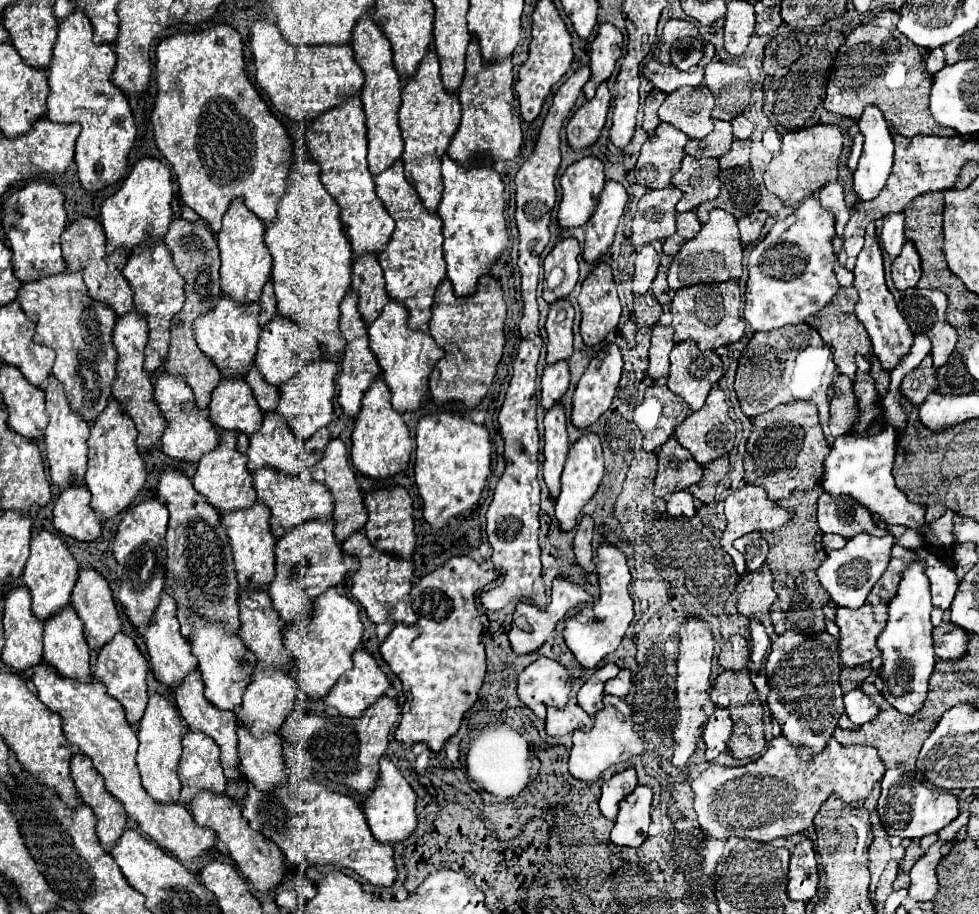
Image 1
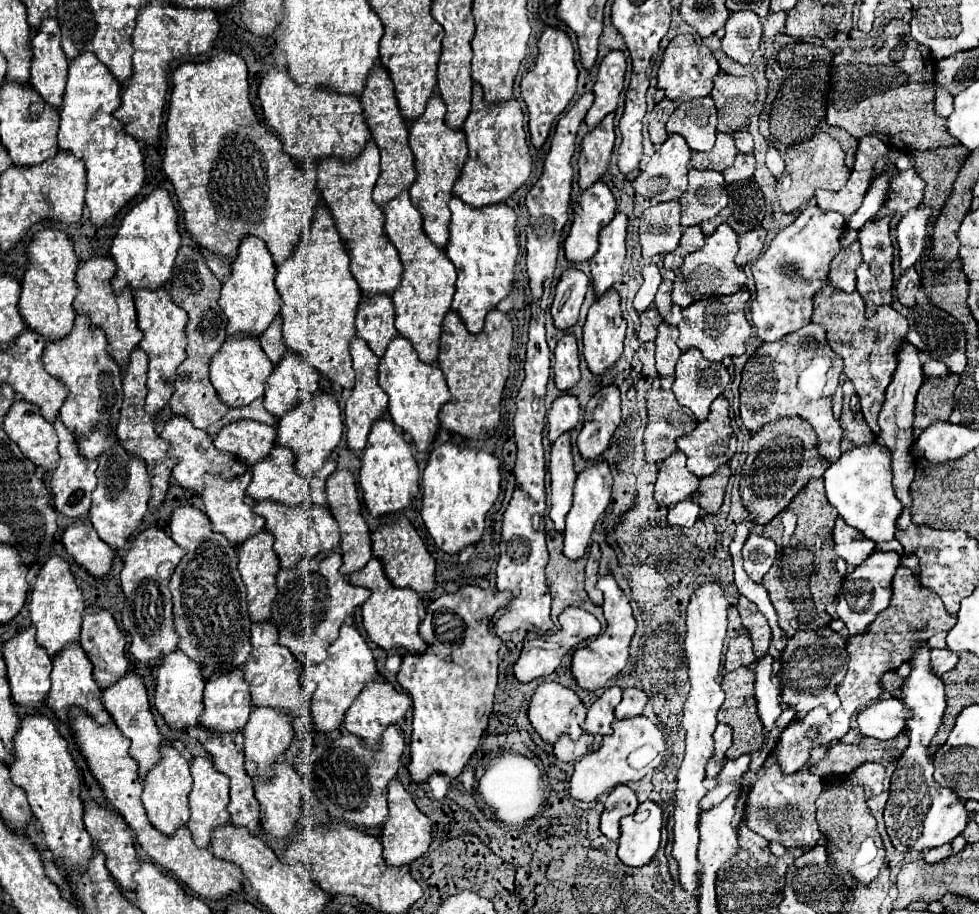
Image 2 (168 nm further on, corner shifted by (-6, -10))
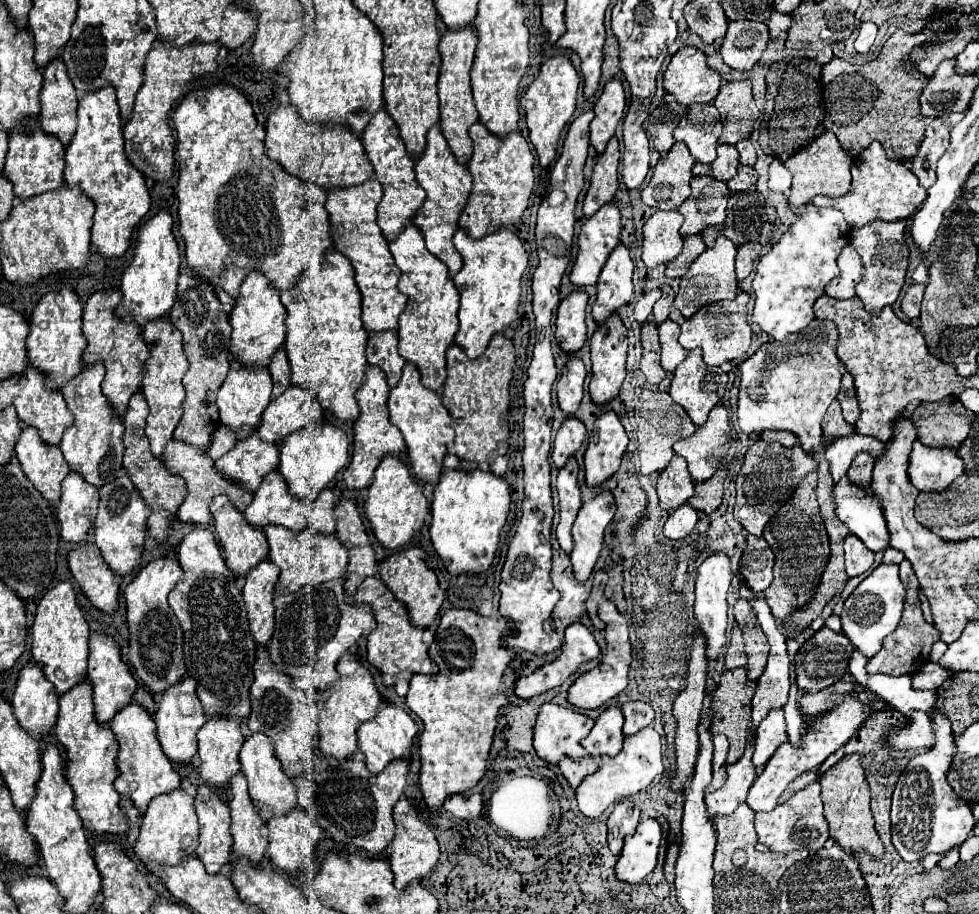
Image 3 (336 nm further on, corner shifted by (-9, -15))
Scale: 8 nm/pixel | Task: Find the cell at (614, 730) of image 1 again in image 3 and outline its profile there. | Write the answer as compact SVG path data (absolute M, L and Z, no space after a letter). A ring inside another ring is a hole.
M645 727L643 731L639 731L631 737L625 737L623 749L615 757L605 755L601 759L599 771L595 775L589 775L583 781L583 787L579 787L579 791L577 791L579 811L589 819L597 819L605 813L605 809L609 805L619 803L619 801L639 793L655 777L663 775L663 771L665 771L665 767L663 767L663 757L661 757L661 735L653 727Z

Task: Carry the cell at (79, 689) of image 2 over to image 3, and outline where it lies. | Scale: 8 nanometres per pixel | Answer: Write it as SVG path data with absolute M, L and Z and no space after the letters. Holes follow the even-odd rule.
M81 683L59 697L59 719L55 727L55 737L65 749L67 767L65 779L75 793L75 809L83 819L83 827L91 833L91 839L107 835L123 835L131 829L127 815L119 807L121 795L115 791L113 781L117 777L117 739L111 729L101 727L93 715L93 691L89 683Z

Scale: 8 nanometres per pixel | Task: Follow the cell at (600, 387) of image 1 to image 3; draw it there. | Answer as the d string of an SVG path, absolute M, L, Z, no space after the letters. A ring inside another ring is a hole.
M613 411L603 413L595 421L595 433L589 439L585 453L587 487L599 487L617 473L627 443L629 439L625 435L625 429Z

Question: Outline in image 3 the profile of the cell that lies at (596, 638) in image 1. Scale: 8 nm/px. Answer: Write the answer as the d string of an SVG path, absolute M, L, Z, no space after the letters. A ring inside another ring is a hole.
M603 599L603 603L599 605L599 617L605 621L605 641L607 641L607 647L605 647L605 653L599 661L597 667L593 667L591 671L583 673L569 689L569 695L567 695L567 701L573 705L573 707L579 707L579 709L597 709L601 705L605 705L609 699L617 697L625 687L627 687L627 673L629 673L629 665L631 665L631 643L629 643L629 627L627 627L627 621L625 617L617 611L617 607Z

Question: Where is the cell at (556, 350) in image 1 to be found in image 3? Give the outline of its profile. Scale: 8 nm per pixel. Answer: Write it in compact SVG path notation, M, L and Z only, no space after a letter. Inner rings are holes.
M575 355L567 361L563 367L563 373L557 381L557 399L559 407L565 417L573 417L579 409L579 403L583 399L583 381L585 381L585 365Z

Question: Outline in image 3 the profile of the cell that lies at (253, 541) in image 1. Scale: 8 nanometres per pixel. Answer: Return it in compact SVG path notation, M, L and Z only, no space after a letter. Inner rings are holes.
M265 559L247 575L243 587L243 601L249 615L251 635L259 645L267 645L275 629L275 607L273 607L273 589L277 583L279 569Z

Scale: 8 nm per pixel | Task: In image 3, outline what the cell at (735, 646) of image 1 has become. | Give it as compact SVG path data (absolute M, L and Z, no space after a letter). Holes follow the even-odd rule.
M733 627L731 629L731 635L729 635L727 649L725 649L725 667L727 669L745 667L745 663L747 663L747 657L745 657L745 651L743 651L741 629L739 627Z

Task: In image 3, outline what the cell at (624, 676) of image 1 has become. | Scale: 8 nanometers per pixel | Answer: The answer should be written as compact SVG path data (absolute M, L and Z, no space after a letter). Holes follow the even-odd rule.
M631 701L621 707L625 725L623 725L623 735L635 735L643 727L647 727L653 721L653 707L643 703L643 701Z

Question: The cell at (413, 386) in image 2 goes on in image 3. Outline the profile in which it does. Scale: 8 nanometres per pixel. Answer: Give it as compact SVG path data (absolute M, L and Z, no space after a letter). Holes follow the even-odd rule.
M407 363L399 385L395 389L391 389L387 405L389 405L391 423L405 437L407 455L409 455L409 461L411 461L415 481L419 481L423 485L427 485L427 483L435 485L441 477L441 465L443 465L443 457L447 453L447 445L455 439L451 415L443 407L439 393L423 387L417 367L413 363Z

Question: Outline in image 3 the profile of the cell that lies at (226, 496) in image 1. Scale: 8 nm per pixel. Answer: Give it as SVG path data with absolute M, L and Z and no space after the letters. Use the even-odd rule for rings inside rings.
M215 497L211 503L211 513L213 513L213 521L215 521L215 529L217 529L217 537L219 537L219 545L225 553L225 563L227 569L235 575L235 577L247 577L247 573L261 561L265 561L269 557L269 547L267 547L267 539L265 533L261 529L253 529L241 511L235 511L235 507L231 507L231 501L227 497Z

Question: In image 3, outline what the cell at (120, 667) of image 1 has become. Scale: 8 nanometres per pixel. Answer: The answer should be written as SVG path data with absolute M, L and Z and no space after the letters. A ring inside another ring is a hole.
M131 703L123 711L119 711L113 717L111 731L115 733L117 743L119 743L119 753L117 753L119 777L115 779L113 787L117 789L119 795L129 797L131 803L137 807L139 815L143 815L147 811L149 801L155 795L165 795L165 793L175 791L181 785L181 777L173 769L171 761L163 755L163 749L155 735L155 721L141 705Z

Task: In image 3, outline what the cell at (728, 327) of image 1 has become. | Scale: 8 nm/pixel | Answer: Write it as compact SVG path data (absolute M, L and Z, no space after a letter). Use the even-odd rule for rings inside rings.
M739 293L733 301L717 301L713 305L701 307L691 319L681 325L679 343L689 351L695 347L703 349L703 361L707 365L721 365L725 361L733 361L745 355L751 345L751 325L747 321L747 303L749 293Z

